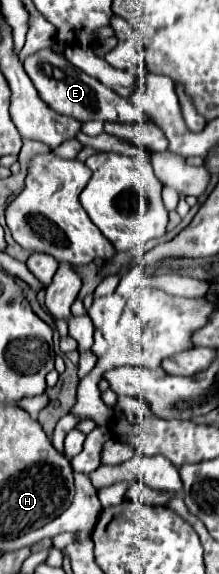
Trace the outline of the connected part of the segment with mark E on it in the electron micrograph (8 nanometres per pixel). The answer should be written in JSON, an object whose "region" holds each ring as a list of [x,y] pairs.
{"region":[[[39,49],[37,53],[25,57],[23,67],[27,71],[27,75],[31,77],[35,89],[39,91],[39,97],[43,97],[43,101],[55,109],[61,115],[69,115],[79,119],[81,123],[89,121],[89,119],[101,119],[101,121],[119,121],[119,123],[127,123],[127,121],[147,121],[147,115],[143,111],[139,111],[129,99],[117,95],[113,89],[103,87],[101,81],[97,81],[95,77],[75,69],[63,55],[55,53],[53,49]]]}

